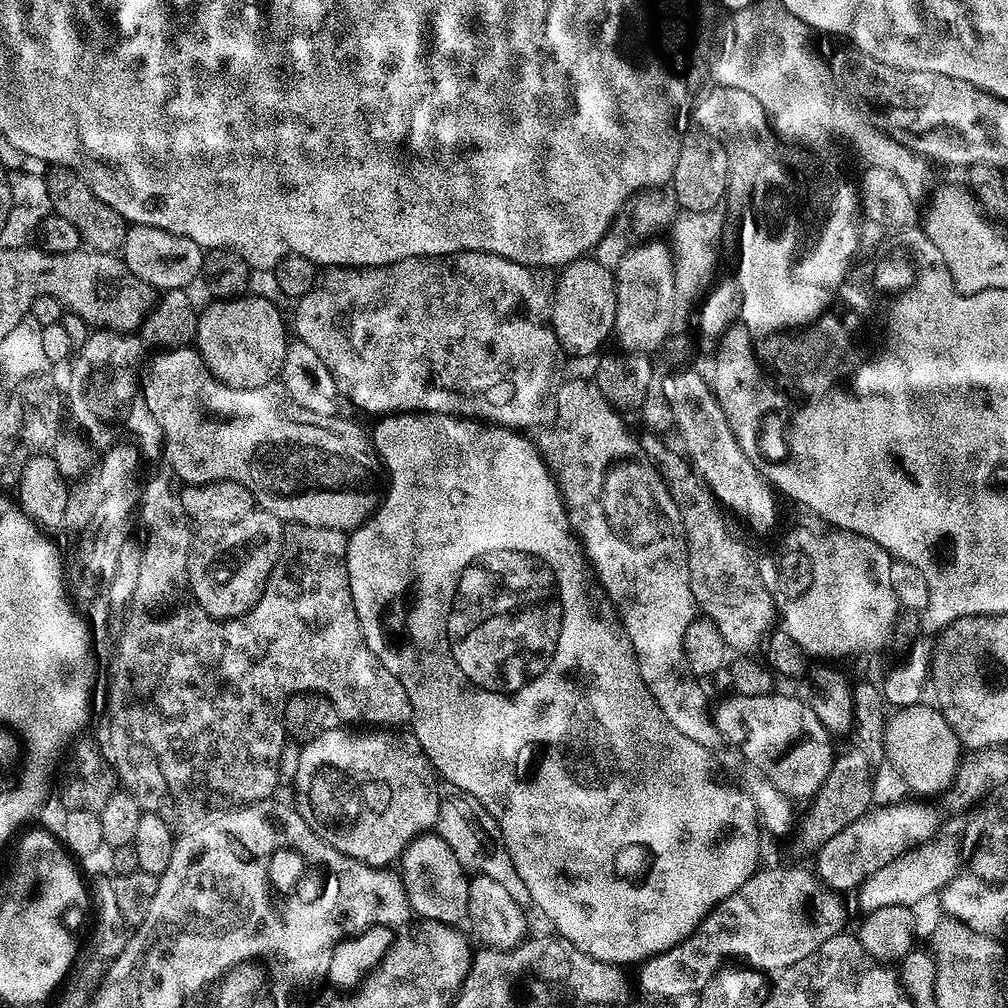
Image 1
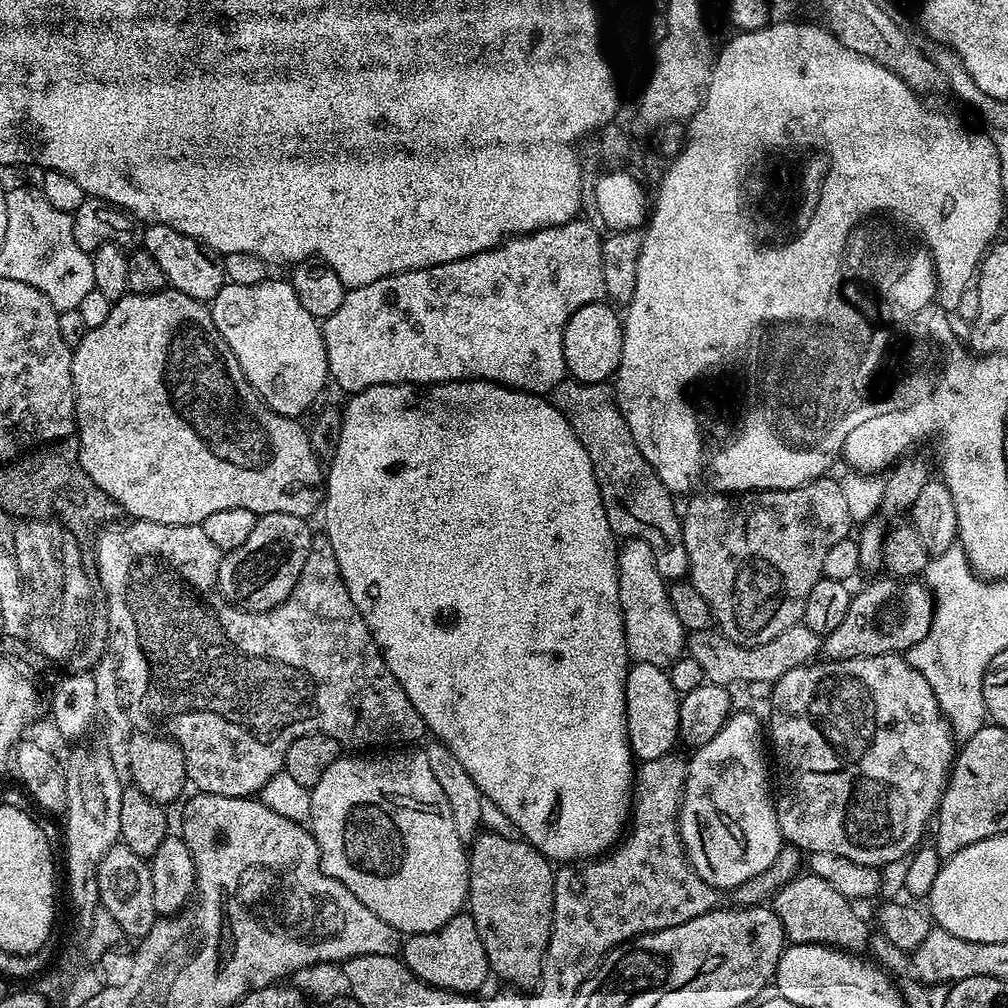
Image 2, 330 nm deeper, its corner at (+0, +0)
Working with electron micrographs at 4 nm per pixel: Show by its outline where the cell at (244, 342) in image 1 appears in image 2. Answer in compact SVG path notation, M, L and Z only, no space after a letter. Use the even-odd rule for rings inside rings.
M271 279L262 281L258 286L238 286L237 284L225 283L224 289L211 300L210 311L218 334L222 334L222 338L226 342L226 346L230 346L234 358L238 358L238 362L242 366L242 374L246 374L250 386L254 386L256 393L278 414L293 418L303 417L303 412L319 398L320 391L324 388L324 383L327 385L330 377L328 374L328 359L326 358L326 346L324 345L324 334L321 325L310 314L310 310L305 310L302 302L298 302L298 294L294 294L291 283L289 281L276 281Z

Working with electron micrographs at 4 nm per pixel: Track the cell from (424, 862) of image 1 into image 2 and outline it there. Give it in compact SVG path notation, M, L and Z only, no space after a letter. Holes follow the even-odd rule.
M470 914L455 916L446 926L433 932L409 935L402 944L402 959L422 982L435 988L445 988L447 992L479 993L479 988L490 977L486 950L482 946L482 938L478 938L478 930Z

